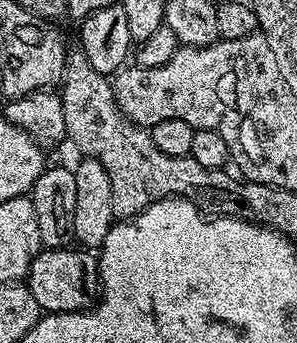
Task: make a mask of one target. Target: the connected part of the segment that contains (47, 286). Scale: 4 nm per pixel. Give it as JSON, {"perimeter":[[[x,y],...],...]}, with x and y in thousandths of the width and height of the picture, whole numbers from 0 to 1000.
{"perimeter":[[[141,723],[108,758],[81,822],[131,907],[239,915],[259,904],[300,904],[337,866],[330,755],[290,723]]]}

